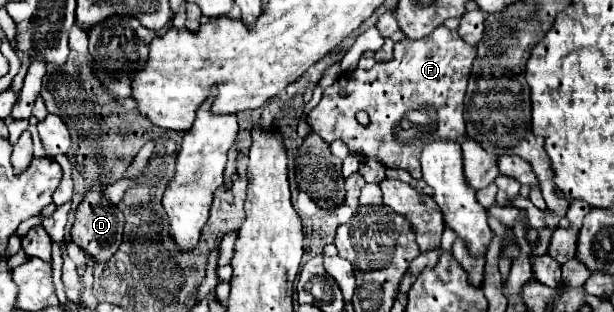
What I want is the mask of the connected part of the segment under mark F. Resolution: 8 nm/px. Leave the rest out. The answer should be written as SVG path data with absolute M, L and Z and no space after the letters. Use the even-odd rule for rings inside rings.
M442 25L422 39L406 37L394 45L394 57L390 61L376 63L368 71L354 69L342 73L342 77L324 91L320 103L306 115L306 121L312 127L312 131L320 135L324 141L330 143L340 139L348 145L350 151L364 157L376 157L384 167L398 167L412 173L414 179L420 179L422 177L420 155L428 141L434 139L460 141L466 135L464 95L466 95L466 83L470 77L474 57L476 57L476 47L466 45L456 31L450 31ZM338 89L346 89L346 95L340 95ZM358 109L364 109L370 115L368 125L360 125L356 121ZM410 117L424 117L422 125L416 125Z

